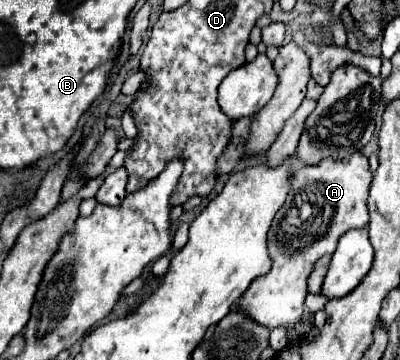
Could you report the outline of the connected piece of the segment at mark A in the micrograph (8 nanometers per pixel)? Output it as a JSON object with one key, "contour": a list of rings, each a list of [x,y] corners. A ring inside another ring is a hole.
{"contour":[[[360,151],[344,161],[324,159],[324,163],[316,167],[296,167],[296,171],[292,171],[292,191],[268,231],[272,269],[248,287],[238,301],[238,309],[268,329],[298,329],[300,335],[308,337],[312,333],[312,323],[304,321],[304,299],[308,295],[306,279],[320,257],[336,251],[336,243],[344,231],[368,225],[370,183],[372,173],[368,159]]]}

